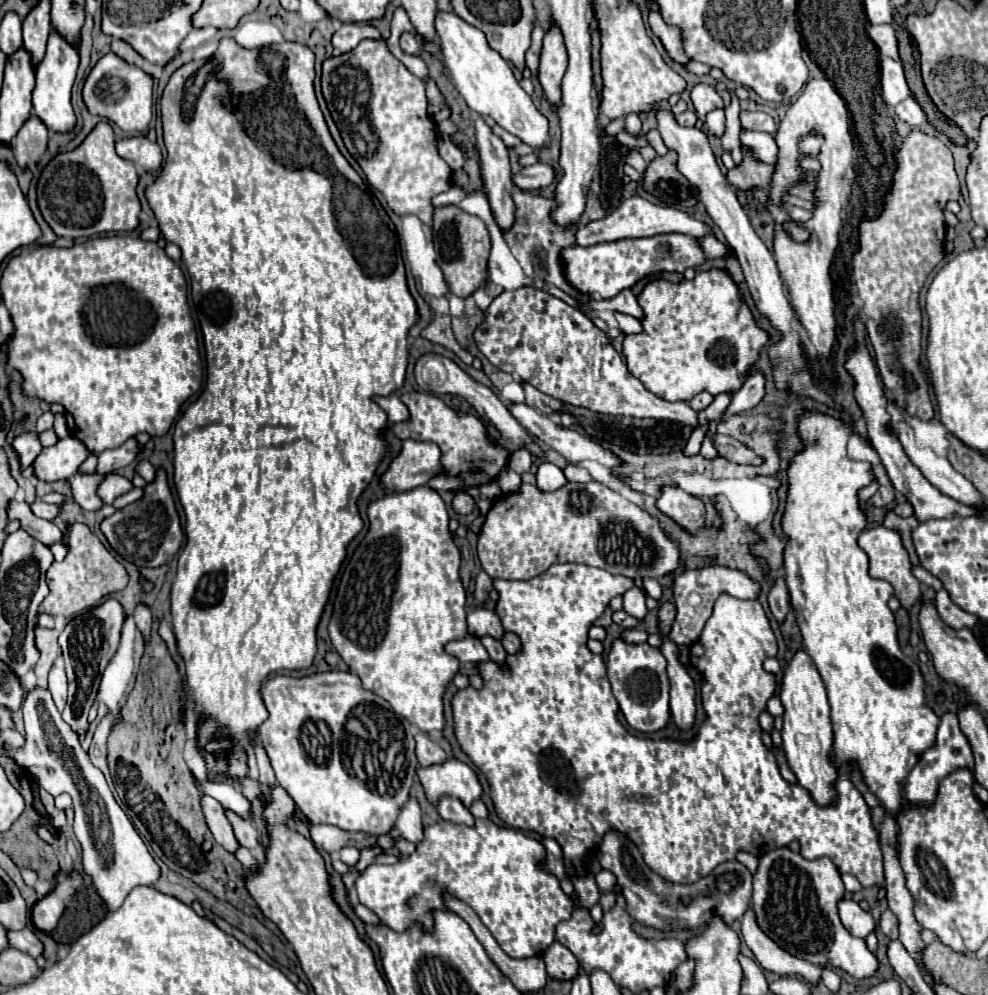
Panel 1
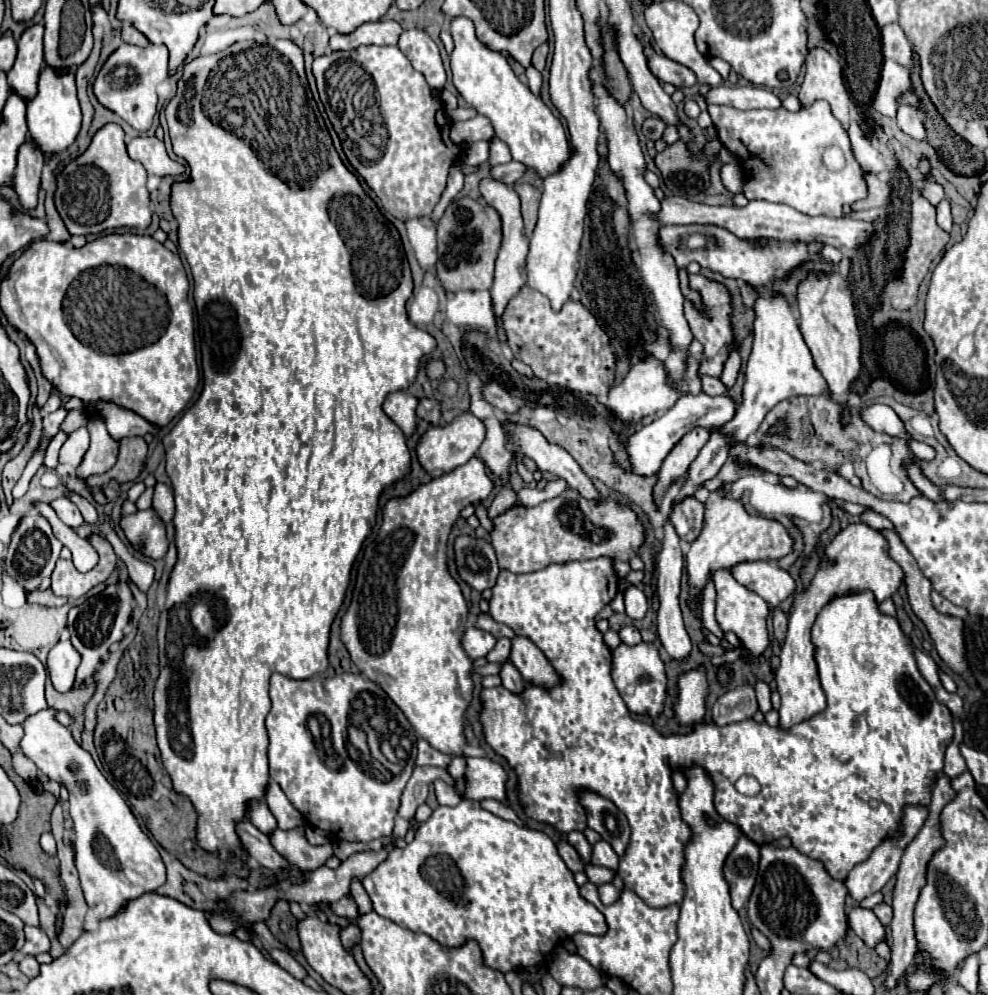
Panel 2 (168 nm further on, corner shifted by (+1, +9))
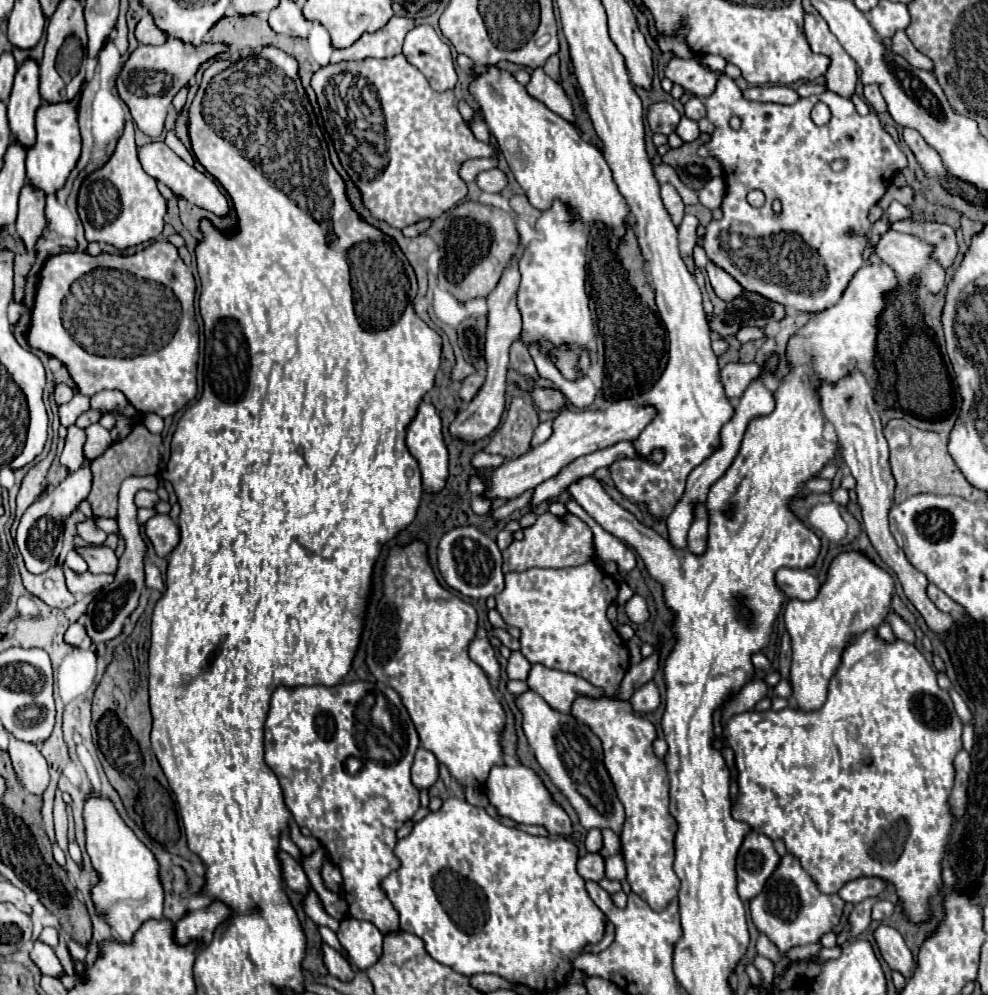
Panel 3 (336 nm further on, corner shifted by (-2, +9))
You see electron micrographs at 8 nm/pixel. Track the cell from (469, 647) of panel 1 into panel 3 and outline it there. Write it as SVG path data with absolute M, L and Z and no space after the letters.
M476 637L470 645L470 659L494 681L500 679L500 663L496 659L496 651L488 643L488 639Z

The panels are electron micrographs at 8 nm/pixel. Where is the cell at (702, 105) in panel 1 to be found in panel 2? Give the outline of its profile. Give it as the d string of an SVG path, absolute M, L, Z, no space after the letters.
M717 85L703 95L707 105L731 105L737 109L777 109L779 97L763 87Z

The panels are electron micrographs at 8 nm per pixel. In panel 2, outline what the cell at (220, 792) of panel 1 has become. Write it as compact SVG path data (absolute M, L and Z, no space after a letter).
M249 801L249 817L247 819L253 825L257 825L257 829L261 829L263 833L271 833L277 827L277 821L271 815L265 801Z

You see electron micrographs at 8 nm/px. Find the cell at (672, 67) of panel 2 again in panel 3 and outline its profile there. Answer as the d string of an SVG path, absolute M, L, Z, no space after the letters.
M674 57L666 65L666 77L696 97L710 97L718 83L718 73L702 67L694 57L682 59Z

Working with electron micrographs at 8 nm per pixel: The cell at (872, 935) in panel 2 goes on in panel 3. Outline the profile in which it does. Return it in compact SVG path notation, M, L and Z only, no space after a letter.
M880 925L876 929L876 943L880 947L882 957L886 959L886 963L890 965L890 969L900 971L906 979L910 979L916 971L916 963L912 957L912 951L906 947L902 935L886 925Z

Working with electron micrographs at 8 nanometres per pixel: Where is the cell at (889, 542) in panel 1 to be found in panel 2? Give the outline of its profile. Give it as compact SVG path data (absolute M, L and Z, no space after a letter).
M853 523L833 539L833 543L825 549L825 555L821 559L821 565L809 589L795 597L795 609L789 615L789 629L787 629L785 645L781 649L781 665L775 671L777 691L781 695L781 709L779 709L781 729L787 731L797 723L807 721L809 717L815 717L827 707L827 699L821 689L821 683L817 677L817 665L813 659L813 643L809 641L809 631L819 609L837 595L863 591L863 589L871 589L875 593L877 603L881 603L883 599L891 597L901 587L903 579L905 579L905 573L889 557L889 543L881 531L865 523Z

